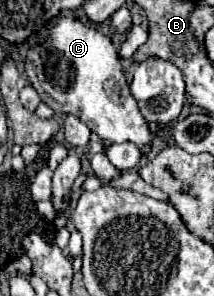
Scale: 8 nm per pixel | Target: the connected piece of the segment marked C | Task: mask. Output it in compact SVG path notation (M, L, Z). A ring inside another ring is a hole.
M60 16L46 44L40 44L28 52L26 72L30 84L40 94L40 98L62 114L74 114L92 132L110 144L134 142L144 154L150 152L150 130L148 122L138 110L134 96L126 84L124 72L120 68L118 52L110 38L96 32L88 22Z

